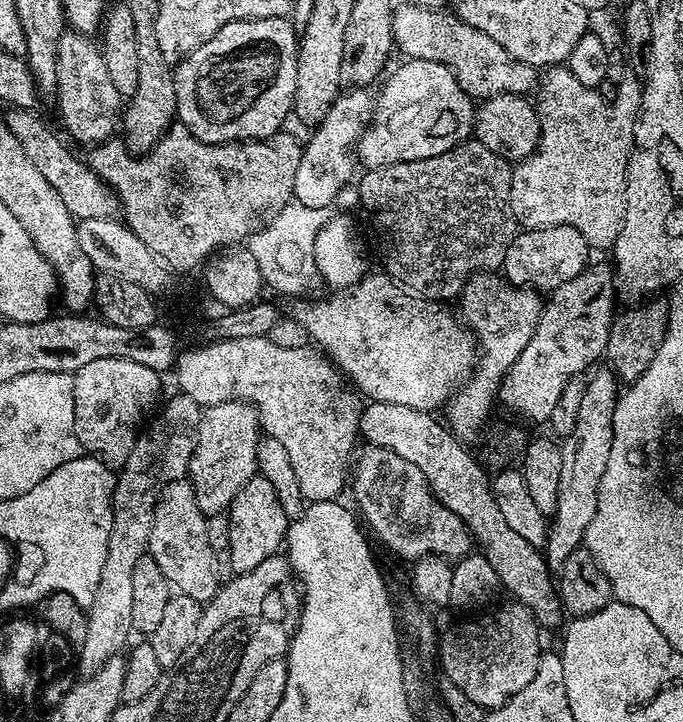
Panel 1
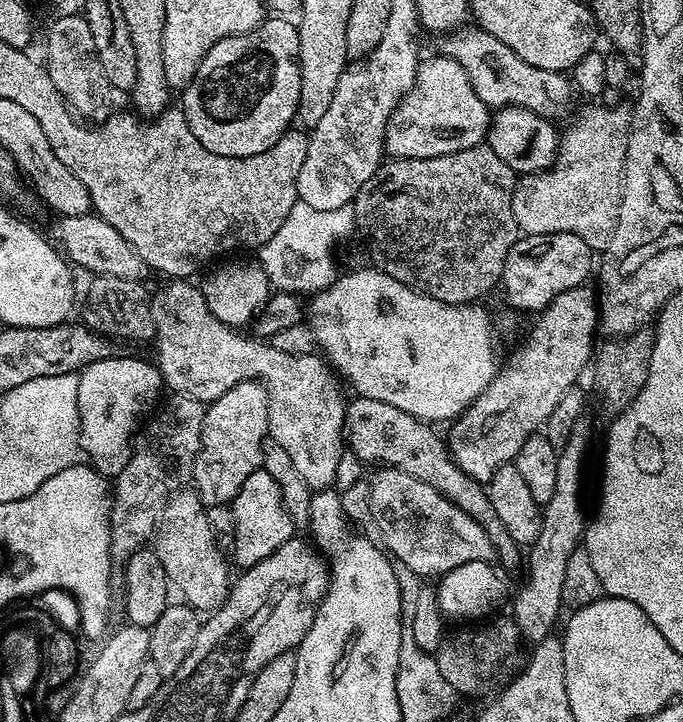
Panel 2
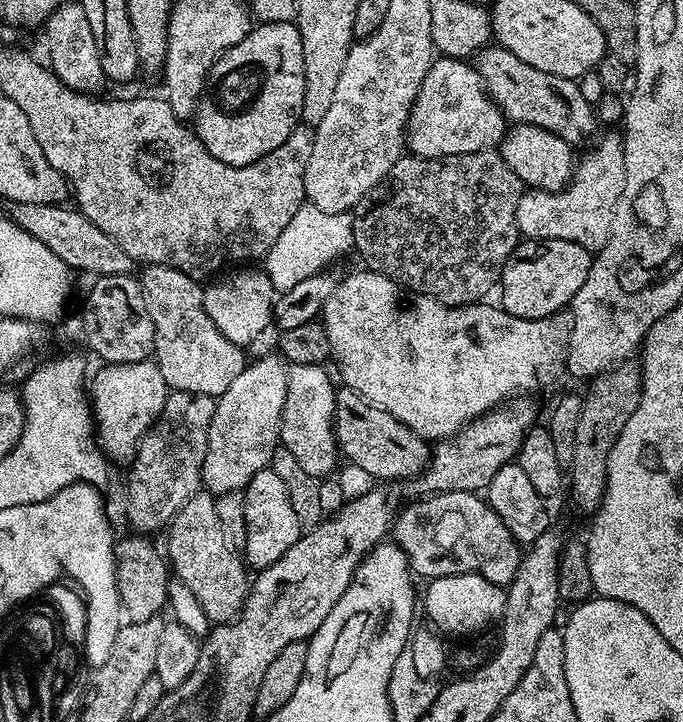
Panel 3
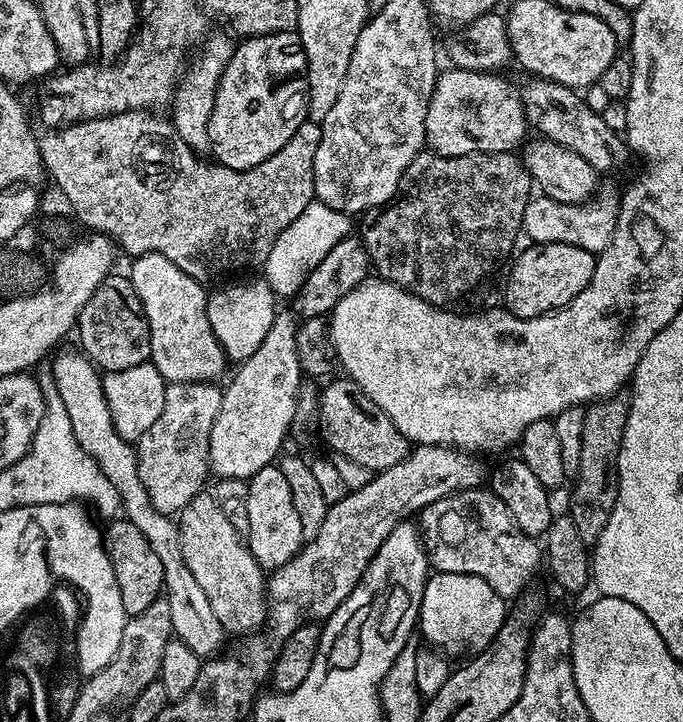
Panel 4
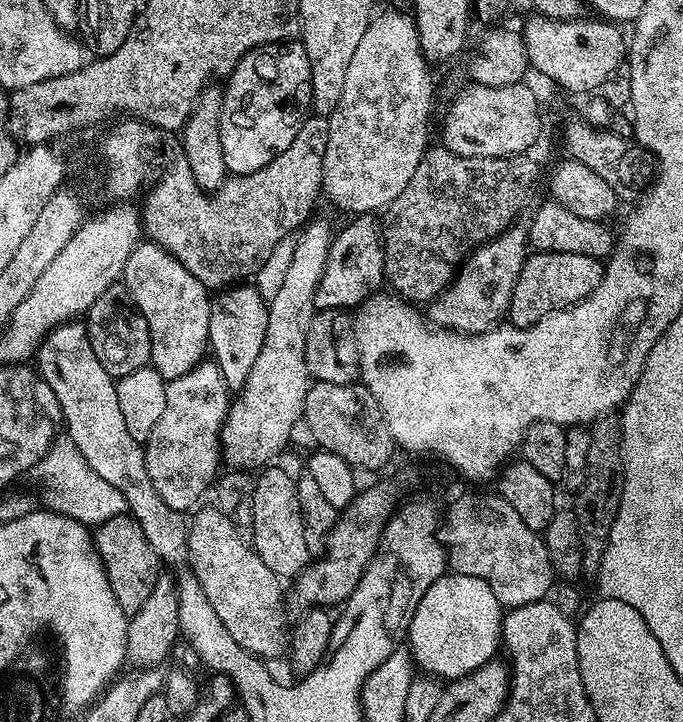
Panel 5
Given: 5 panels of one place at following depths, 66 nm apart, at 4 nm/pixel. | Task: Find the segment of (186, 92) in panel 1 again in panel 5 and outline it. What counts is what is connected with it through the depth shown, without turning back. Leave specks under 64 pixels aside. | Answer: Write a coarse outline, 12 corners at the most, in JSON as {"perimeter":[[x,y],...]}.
{"perimeter":[[303,43],[253,48],[218,127],[233,177],[282,154],[312,102]]}

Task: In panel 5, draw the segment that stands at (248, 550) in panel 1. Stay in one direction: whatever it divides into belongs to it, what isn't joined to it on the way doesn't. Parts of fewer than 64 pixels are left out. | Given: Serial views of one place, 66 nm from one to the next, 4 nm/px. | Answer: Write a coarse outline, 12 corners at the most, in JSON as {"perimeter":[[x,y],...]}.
{"perimeter":[[293,473],[255,477],[250,543],[276,576],[308,567]]}

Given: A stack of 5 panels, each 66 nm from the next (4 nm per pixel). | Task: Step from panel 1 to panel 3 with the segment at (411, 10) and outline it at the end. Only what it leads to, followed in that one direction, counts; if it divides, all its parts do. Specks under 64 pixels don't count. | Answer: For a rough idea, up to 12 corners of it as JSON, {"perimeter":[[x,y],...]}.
{"perimeter":[[499,46],[474,67],[509,121],[579,146],[597,109],[577,81]]}

